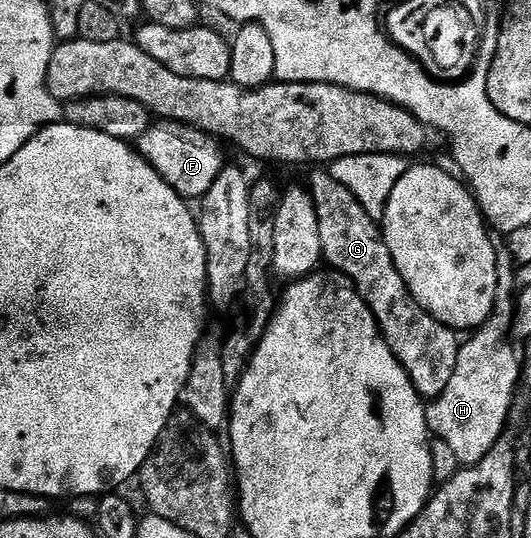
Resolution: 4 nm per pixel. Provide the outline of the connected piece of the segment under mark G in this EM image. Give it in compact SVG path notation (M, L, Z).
M329 170L315 171L318 172L308 182L308 190L319 217L320 245L325 262L330 262L337 274L346 276L369 305L382 338L408 373L418 394L427 400L435 399L444 393L448 381L452 381L452 373L458 364L459 336L454 328L445 327L433 319L410 296L406 282L392 261L392 253L382 240L379 224L362 208L358 198L340 185L340 181L333 179Z

